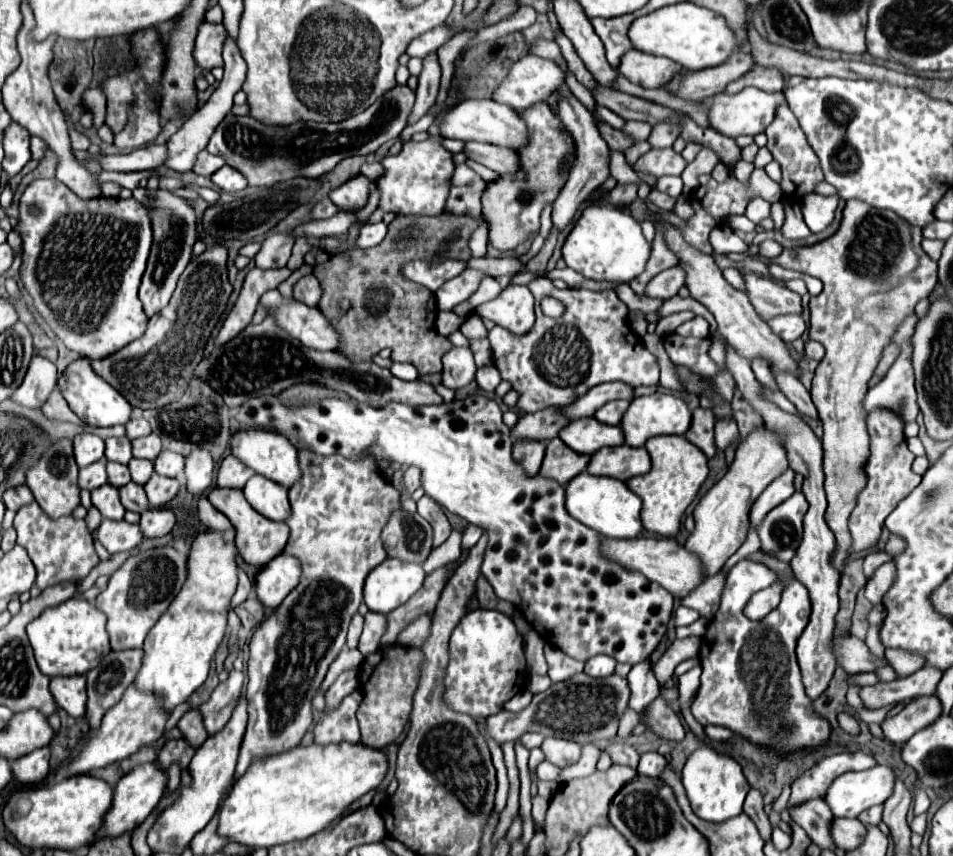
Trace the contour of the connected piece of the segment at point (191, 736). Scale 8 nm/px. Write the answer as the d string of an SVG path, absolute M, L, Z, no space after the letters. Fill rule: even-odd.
M188 710L184 712L184 716L178 720L178 730L182 732L182 738L194 748L198 750L198 746L202 746L202 742L208 738L204 726L202 726L202 718L200 712L196 710Z

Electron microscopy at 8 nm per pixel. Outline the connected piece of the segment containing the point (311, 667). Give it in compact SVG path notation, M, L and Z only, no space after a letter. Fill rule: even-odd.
M298 452L298 464L302 468L302 480L288 490L292 514L286 520L290 538L286 554L296 556L302 564L300 584L284 598L284 602L266 618L248 644L248 728L238 756L234 780L246 772L252 760L262 756L274 756L296 748L312 724L312 698L318 692L328 666L340 654L352 616L362 604L362 586L370 570L386 560L382 546L382 528L392 512L402 508L402 498L390 480L378 472L374 460L346 460L344 456L314 456L312 452Z

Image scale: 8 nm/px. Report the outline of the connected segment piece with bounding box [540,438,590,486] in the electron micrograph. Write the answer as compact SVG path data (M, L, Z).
M554 438L546 446L540 474L546 478L554 478L558 484L566 486L574 476L578 476L582 470L586 470L588 460L590 460L590 456L576 454L560 438Z

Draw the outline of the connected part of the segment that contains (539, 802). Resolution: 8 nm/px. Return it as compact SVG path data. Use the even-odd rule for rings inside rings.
M532 796L532 816L534 816L536 822L540 824L540 828L542 828L542 824L544 824L544 814L546 814L546 810L548 810L548 800L544 800L542 796Z

